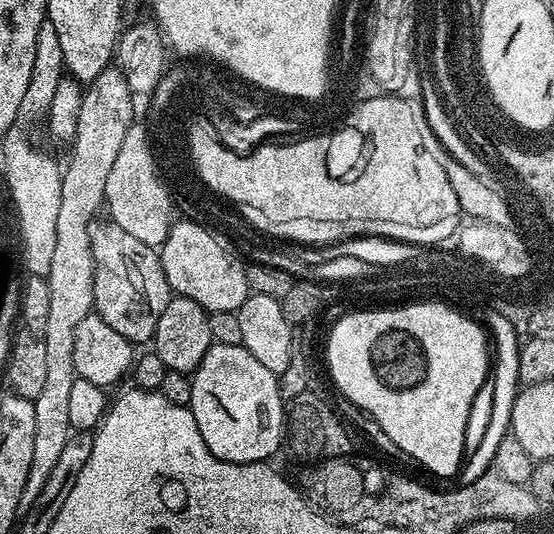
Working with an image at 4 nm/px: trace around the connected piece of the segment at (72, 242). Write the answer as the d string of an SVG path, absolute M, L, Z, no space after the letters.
M116 66L105 68L97 78L87 84L82 94L78 129L71 143L73 153L69 156L69 165L66 163L61 173L59 218L55 221L55 251L47 277L51 290L51 306L48 307L49 323L43 333L43 351L47 354L47 375L43 382L43 390L39 390L39 394L32 401L35 406L35 443L31 453L31 470L27 470L27 482L21 495L22 509L29 508L35 502L35 498L39 498L39 490L43 490L47 478L51 478L51 470L55 470L55 462L59 462L60 452L63 446L67 446L71 435L68 395L71 385L79 379L75 370L75 326L79 326L79 322L83 322L83 318L93 312L94 266L89 229L98 219L97 211L102 211L105 203L107 174L111 174L111 165L114 164L119 149L123 147L123 138L135 122L133 103L135 103L133 91L127 86L127 78L123 78L120 68Z

